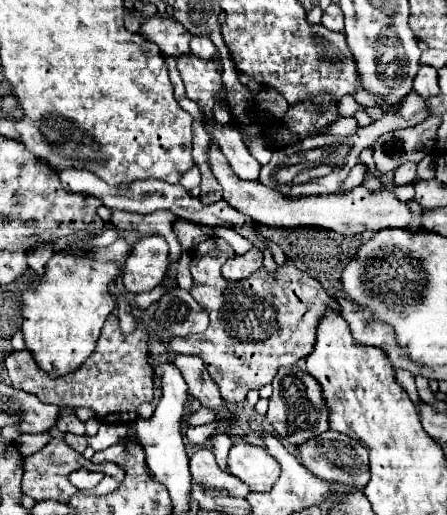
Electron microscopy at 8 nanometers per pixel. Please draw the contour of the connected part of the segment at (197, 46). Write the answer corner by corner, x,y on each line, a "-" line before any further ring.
197,36
197,38
191,40
191,52
195,56
199,56
199,58
213,58
215,56
215,50
217,48
215,48
215,44
209,38

